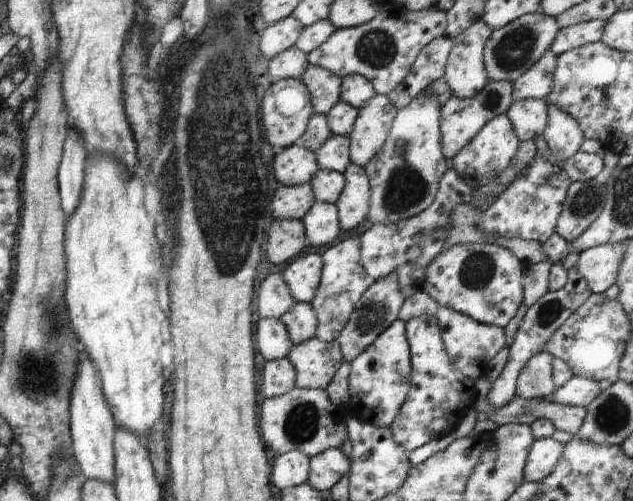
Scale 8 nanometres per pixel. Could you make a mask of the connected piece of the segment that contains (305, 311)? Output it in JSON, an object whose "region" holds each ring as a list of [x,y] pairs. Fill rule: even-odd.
{"region":[[[295,302],[280,319],[287,328],[291,343],[296,346],[316,337],[318,319],[311,304]]]}

